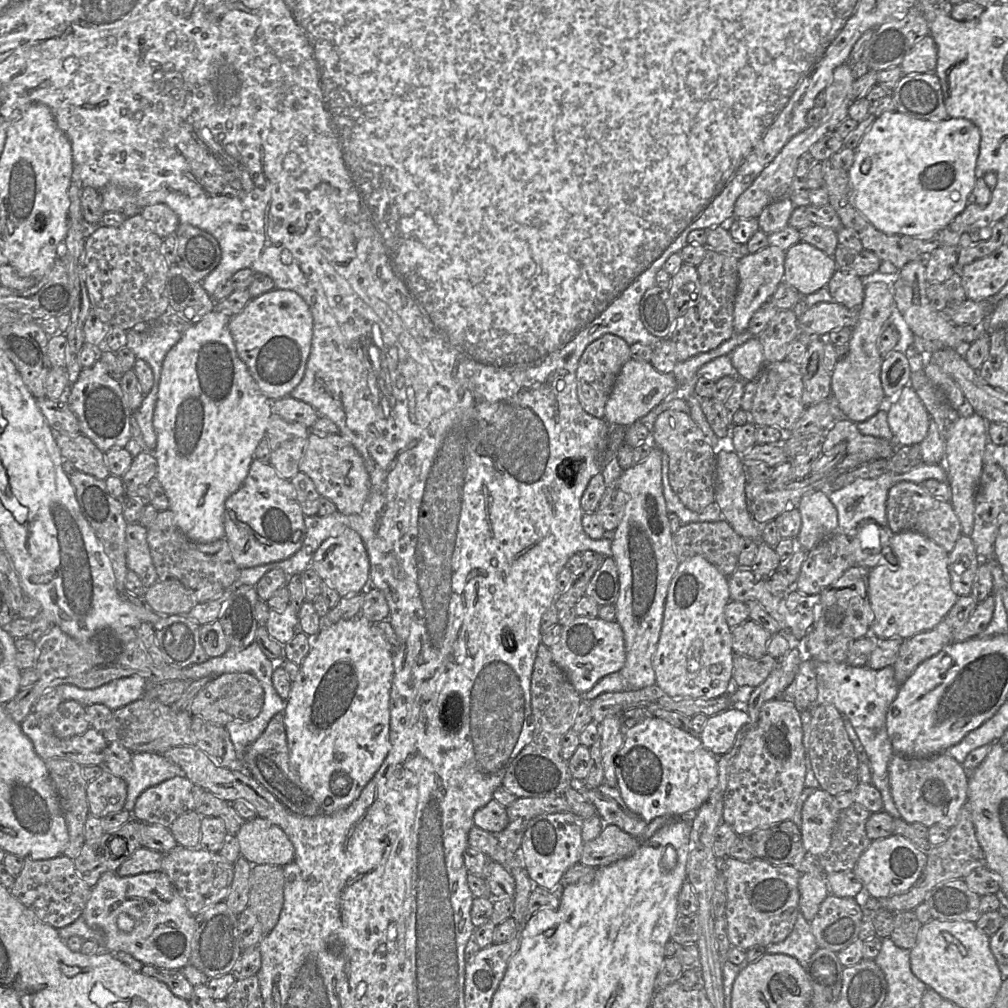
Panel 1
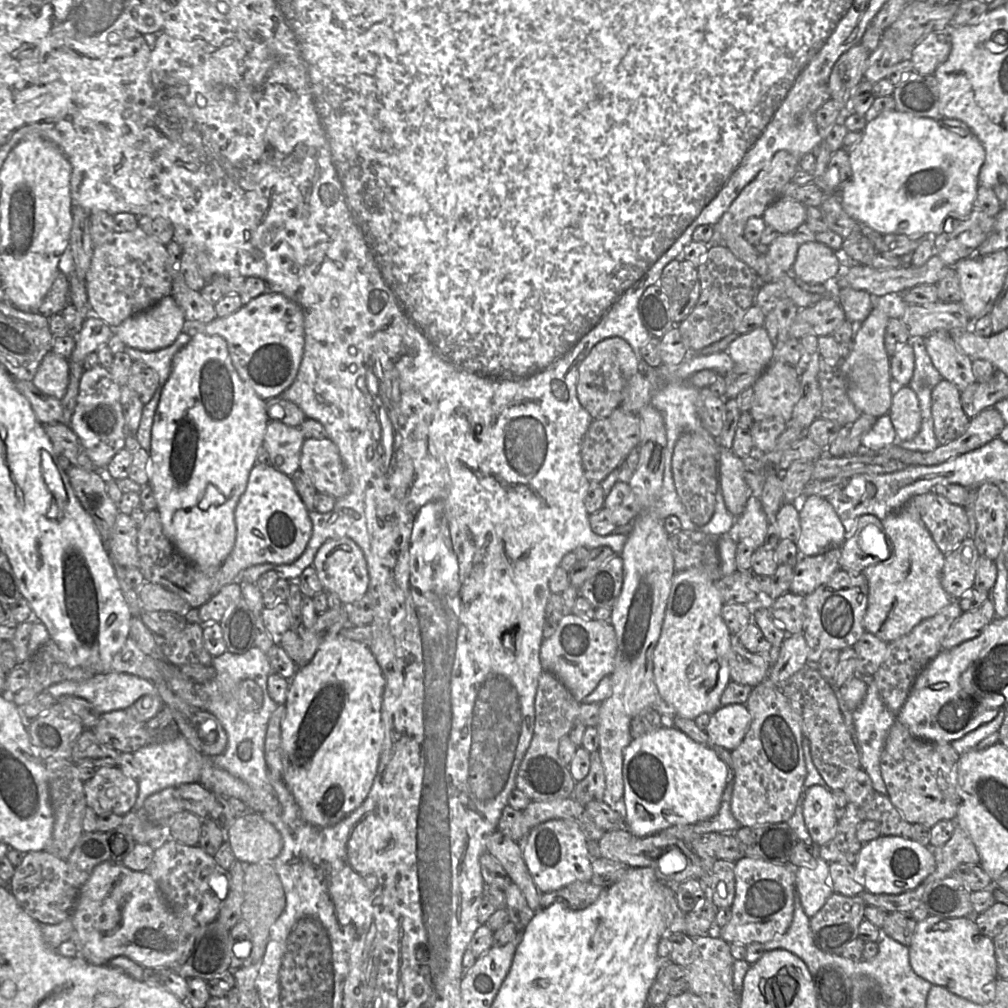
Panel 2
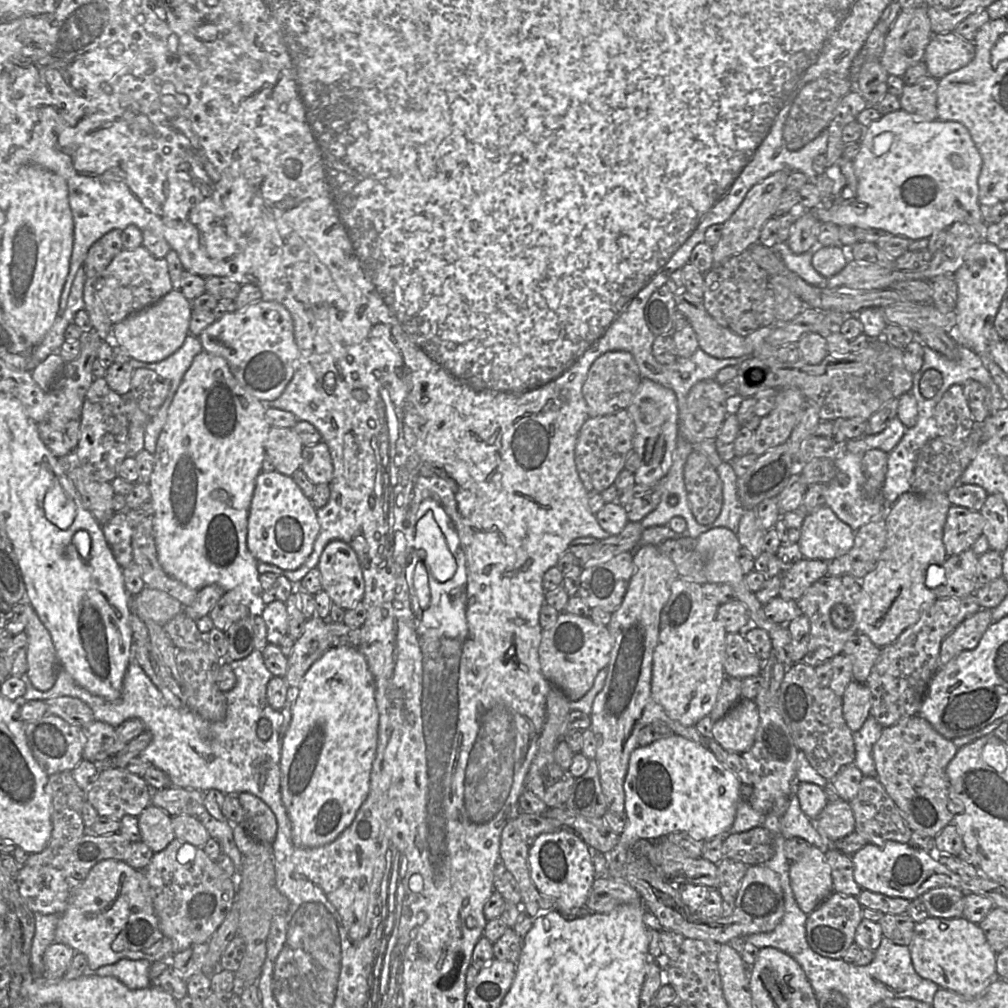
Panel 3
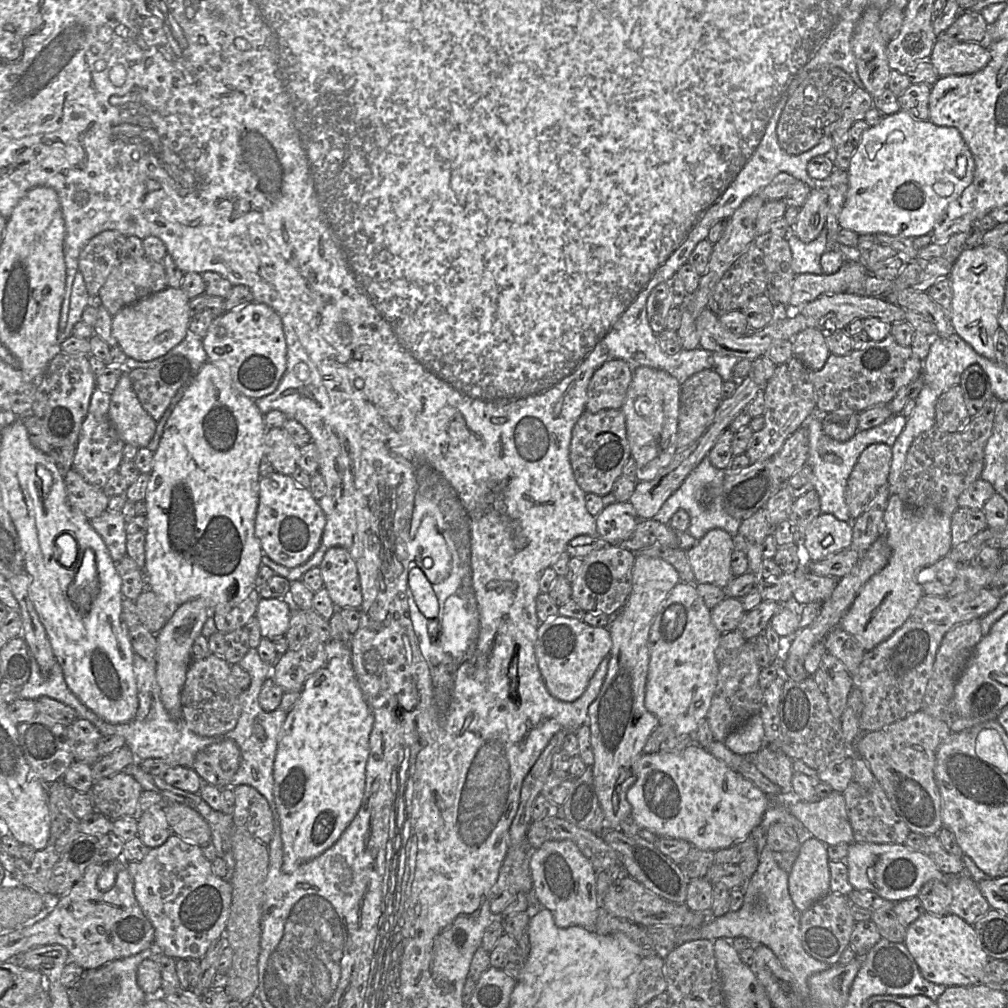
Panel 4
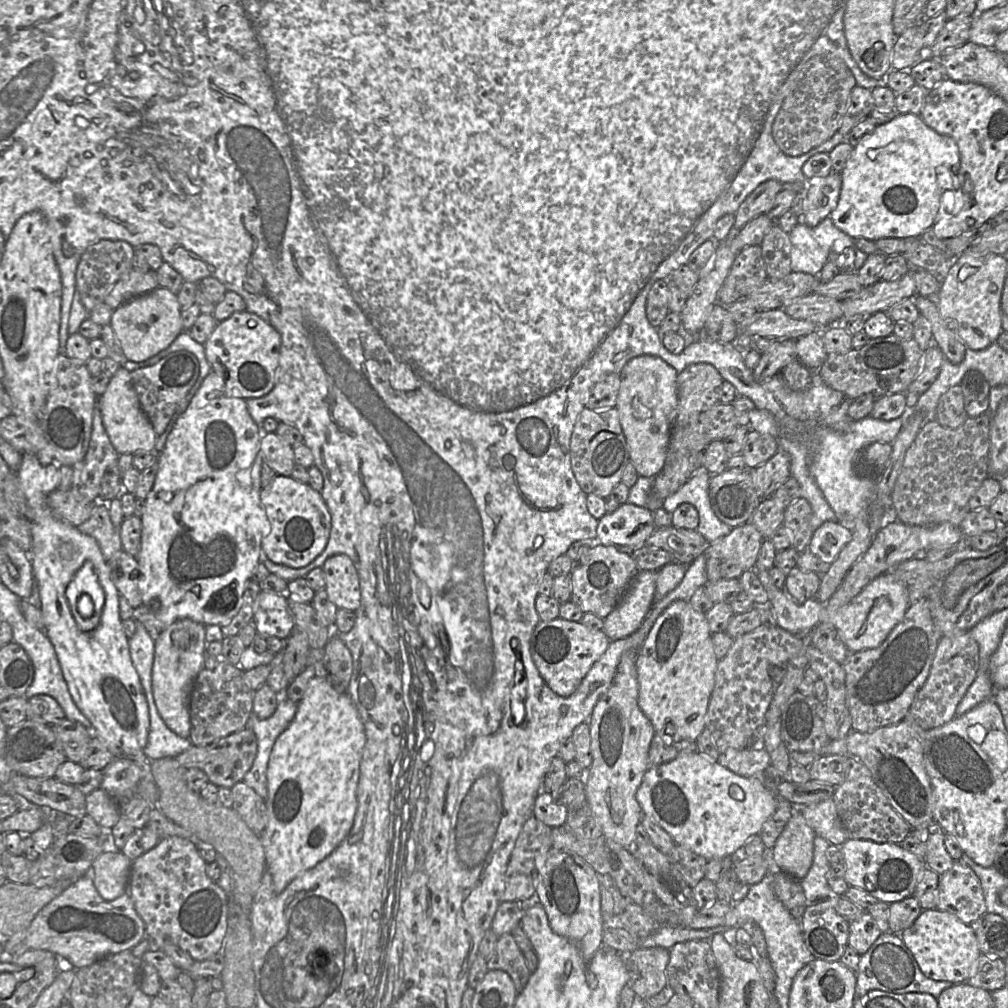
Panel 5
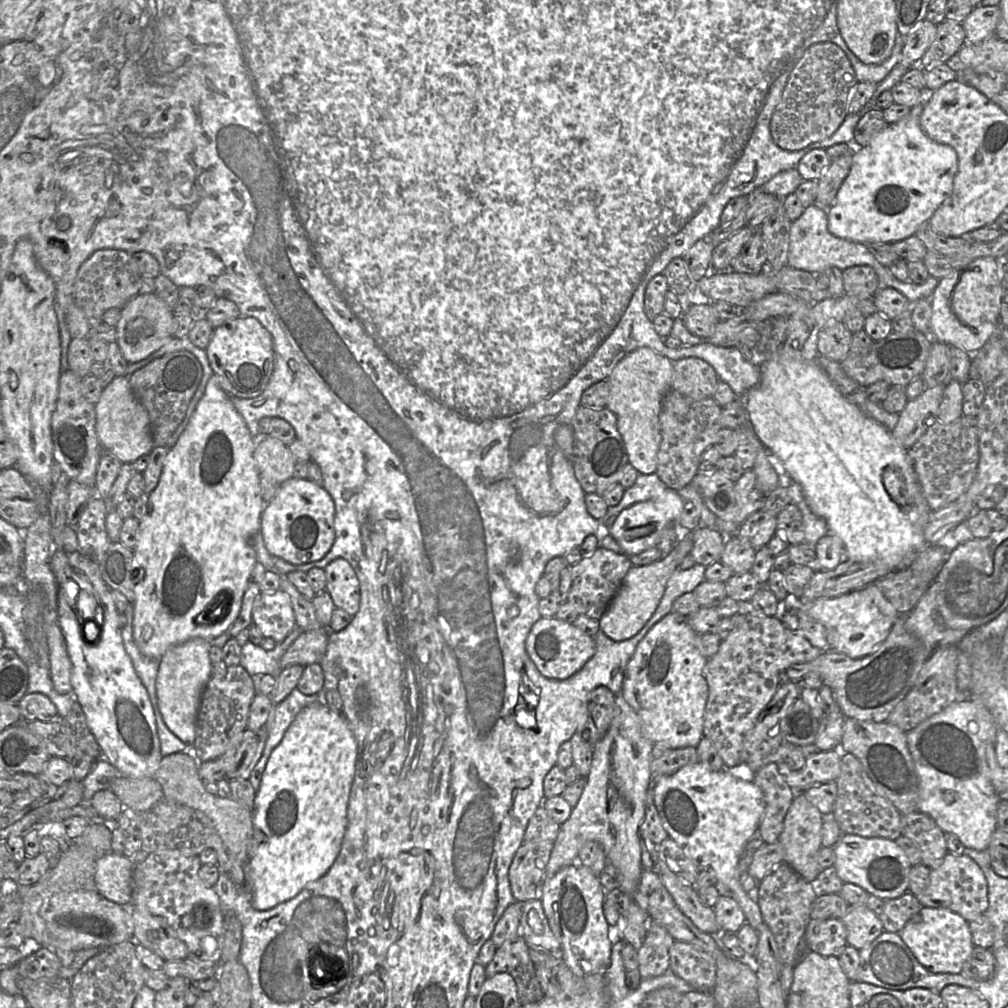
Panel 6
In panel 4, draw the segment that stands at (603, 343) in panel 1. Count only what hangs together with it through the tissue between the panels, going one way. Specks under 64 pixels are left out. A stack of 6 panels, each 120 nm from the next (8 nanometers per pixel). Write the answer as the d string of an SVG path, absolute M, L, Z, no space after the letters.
M621 359L609 360L599 367L587 388L586 411L597 413L607 409L621 409L633 371Z

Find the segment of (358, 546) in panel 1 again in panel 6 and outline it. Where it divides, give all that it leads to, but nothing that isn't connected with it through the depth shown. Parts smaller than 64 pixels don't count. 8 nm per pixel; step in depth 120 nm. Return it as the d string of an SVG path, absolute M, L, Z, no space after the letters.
M337 558L324 569L326 591L331 595L336 608L355 616L360 608L360 582L354 568L344 558Z

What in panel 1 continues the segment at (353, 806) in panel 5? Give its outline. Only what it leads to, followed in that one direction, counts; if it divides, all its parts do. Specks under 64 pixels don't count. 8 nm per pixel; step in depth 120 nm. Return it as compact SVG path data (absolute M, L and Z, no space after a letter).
M361 616L321 628L319 633L311 638L310 650L300 665L297 678L291 684L290 695L285 703L283 715L292 766L309 793L320 805L323 814L332 814L349 806L361 795L363 789L381 767L391 749L390 701L394 677L393 654L389 651L389 647L379 628L373 625L373 622Z

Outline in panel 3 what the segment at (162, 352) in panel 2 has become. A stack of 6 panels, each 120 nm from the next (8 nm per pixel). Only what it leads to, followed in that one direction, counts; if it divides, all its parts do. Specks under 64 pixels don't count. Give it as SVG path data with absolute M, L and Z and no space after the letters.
M189 333L183 344L170 356L158 362L143 362L132 357L128 363L134 368L148 368L170 381L169 394L175 394L193 359L203 350L197 336Z

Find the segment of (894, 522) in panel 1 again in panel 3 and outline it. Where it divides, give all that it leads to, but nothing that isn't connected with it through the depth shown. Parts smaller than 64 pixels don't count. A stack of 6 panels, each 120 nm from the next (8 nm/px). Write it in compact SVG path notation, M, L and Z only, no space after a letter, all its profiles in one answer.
M951 505L943 529L947 556L958 555L972 548L982 534L984 517L980 511Z

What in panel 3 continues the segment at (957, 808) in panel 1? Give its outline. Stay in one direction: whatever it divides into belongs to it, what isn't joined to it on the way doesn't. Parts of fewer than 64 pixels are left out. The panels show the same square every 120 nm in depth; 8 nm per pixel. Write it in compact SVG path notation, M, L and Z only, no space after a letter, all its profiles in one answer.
M916 715L884 728L873 745L876 778L898 807L912 831L934 838L952 823L948 809L949 780L946 768L957 753L952 740L940 735L923 717Z

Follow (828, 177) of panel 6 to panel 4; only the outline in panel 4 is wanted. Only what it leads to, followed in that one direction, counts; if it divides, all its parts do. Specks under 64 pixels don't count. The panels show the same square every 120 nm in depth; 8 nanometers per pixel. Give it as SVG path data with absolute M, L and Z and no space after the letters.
M812 189L800 208L793 233L804 243L815 240L826 223L828 196L824 189Z

